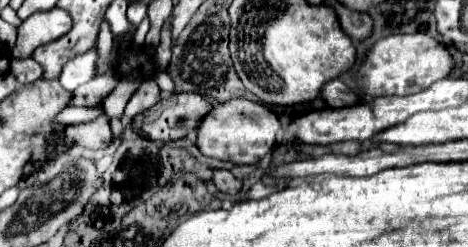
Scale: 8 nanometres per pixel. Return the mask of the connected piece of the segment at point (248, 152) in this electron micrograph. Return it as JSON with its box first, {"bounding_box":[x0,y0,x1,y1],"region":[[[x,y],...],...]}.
{"bounding_box":[194,98,280,164],"region":[[[232,98],[224,104],[214,106],[200,120],[198,138],[194,146],[200,150],[200,154],[208,158],[228,160],[232,164],[256,164],[274,148],[278,130],[280,130],[280,120],[276,112],[272,112],[268,106],[246,98]]]}

